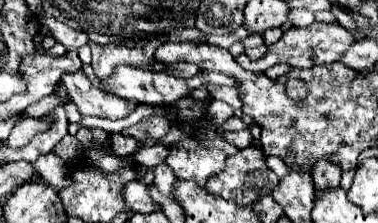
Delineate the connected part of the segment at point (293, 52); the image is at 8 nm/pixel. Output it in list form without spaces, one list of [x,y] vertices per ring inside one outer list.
[[[312,23],[310,27],[292,27],[286,29],[282,39],[276,41],[274,45],[268,47],[268,53],[258,59],[258,61],[250,61],[246,63],[246,71],[254,71],[254,73],[264,73],[268,67],[274,67],[278,63],[288,63],[292,67],[300,67],[300,69],[308,69],[308,67],[316,67],[316,65],[326,65],[326,63],[334,63],[338,61],[338,57],[354,43],[352,33],[346,31],[340,25],[326,25],[326,23]]]

